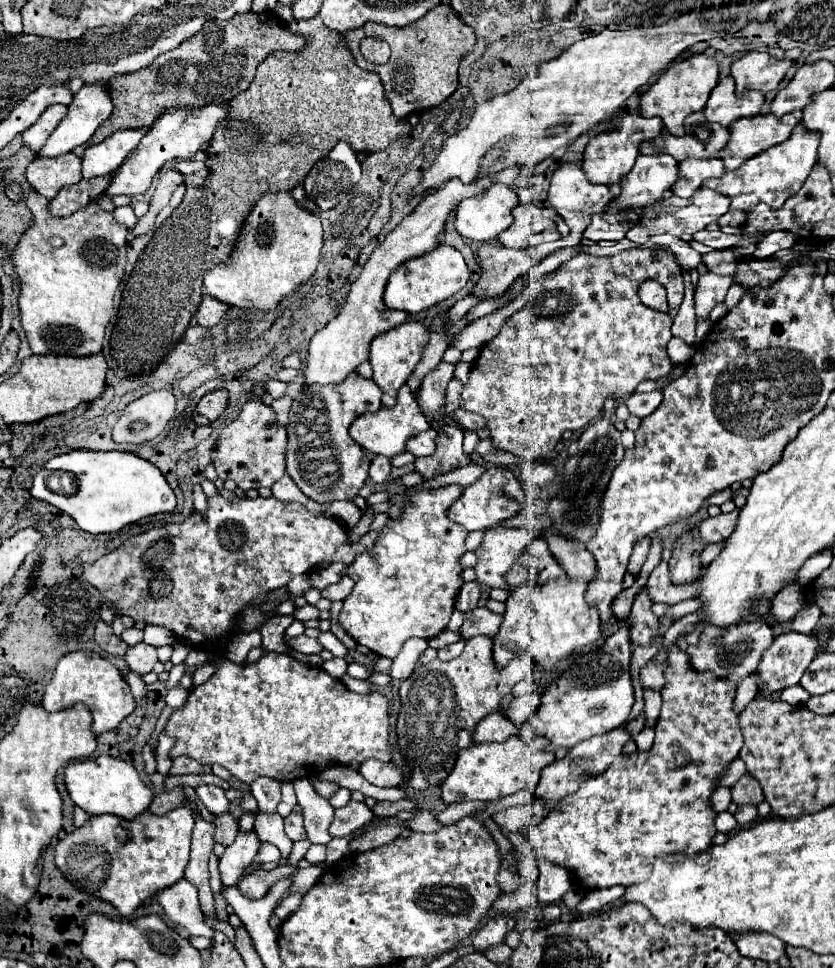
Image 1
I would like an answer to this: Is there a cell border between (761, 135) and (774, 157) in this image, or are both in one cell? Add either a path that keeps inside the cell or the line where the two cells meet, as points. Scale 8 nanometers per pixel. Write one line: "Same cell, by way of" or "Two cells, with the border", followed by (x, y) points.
Two cells, with the border (726, 171), (736, 170), (747, 160), (753, 159), (753, 156), (757, 156), (757, 154), (788, 140), (798, 123)

